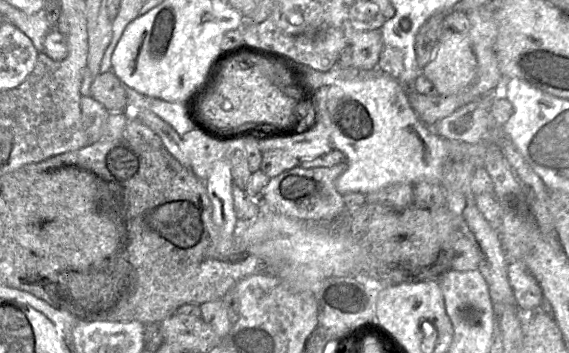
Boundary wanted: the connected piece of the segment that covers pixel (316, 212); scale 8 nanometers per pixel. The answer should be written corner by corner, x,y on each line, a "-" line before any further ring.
346,163
310,169
298,165
270,178
264,187
262,203
264,207
288,217
306,221
333,221
346,211
343,195
336,188
336,181
346,168

